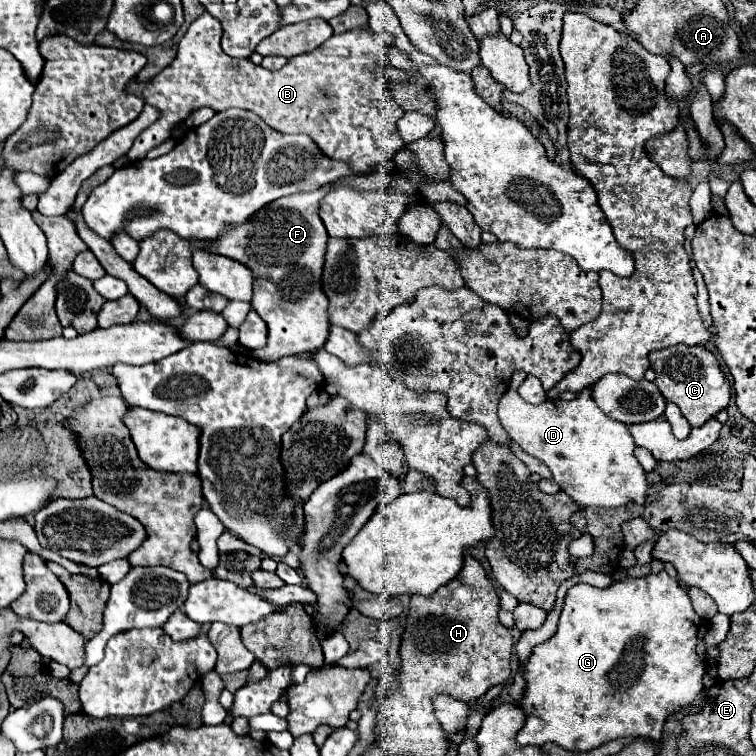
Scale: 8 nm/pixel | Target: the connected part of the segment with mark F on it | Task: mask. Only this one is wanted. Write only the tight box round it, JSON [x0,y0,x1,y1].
[212,185,332,361]

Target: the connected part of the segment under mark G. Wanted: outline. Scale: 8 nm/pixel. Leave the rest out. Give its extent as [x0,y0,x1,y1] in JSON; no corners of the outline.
[516,571,708,751]

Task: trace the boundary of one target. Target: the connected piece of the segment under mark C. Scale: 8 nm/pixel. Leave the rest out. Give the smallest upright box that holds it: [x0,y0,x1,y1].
[650,345,730,427]

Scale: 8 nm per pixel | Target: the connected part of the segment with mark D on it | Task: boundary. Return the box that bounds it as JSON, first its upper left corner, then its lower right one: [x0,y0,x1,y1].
[498,387,646,507]

